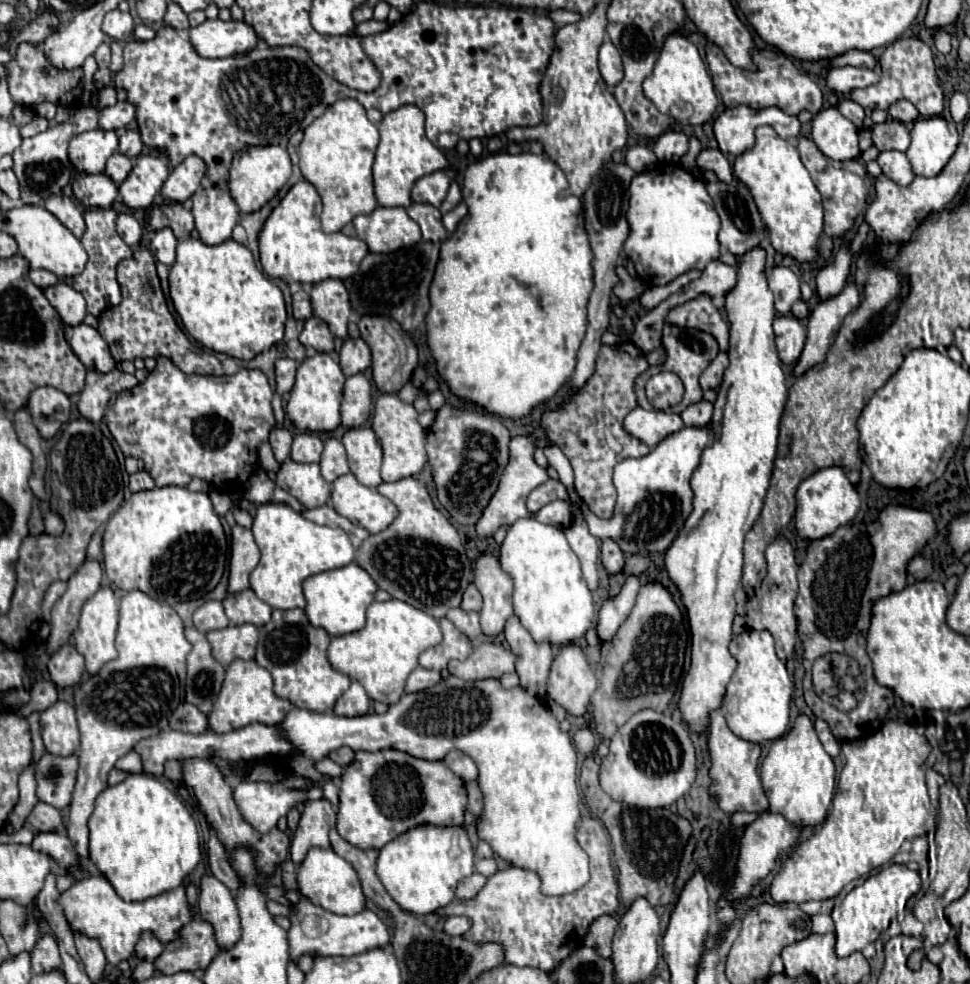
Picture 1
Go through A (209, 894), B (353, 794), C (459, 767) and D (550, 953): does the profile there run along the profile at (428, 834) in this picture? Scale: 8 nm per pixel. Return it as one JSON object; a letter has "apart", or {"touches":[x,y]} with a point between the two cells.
{"A":"apart","B":{"touches":[418,825]},"C":"apart","D":{"touches":[444,905]}}

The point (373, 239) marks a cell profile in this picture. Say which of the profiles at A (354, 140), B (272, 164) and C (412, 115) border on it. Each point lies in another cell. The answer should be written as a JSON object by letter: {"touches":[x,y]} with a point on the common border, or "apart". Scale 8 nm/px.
{"A":{"touches":[363,213]},"B":"apart","C":{"touches":[392,206]}}

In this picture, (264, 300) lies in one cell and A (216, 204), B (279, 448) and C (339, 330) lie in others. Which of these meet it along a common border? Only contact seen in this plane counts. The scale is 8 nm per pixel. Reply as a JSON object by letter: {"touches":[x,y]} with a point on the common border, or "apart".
{"A":{"touches":[213,245]},"B":"apart","C":"apart"}

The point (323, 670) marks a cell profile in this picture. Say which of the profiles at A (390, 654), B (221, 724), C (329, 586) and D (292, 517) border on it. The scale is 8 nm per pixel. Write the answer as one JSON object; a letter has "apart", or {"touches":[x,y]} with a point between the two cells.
{"A":{"touches":[332,665]},"B":{"touches":[272,683]},"C":{"touches":[315,626]},"D":{"touches":[288,609]}}

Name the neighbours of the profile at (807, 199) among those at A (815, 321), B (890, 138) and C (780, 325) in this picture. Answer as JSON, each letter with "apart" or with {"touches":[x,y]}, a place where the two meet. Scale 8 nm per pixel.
{"A":"apart","B":"apart","C":"apart"}

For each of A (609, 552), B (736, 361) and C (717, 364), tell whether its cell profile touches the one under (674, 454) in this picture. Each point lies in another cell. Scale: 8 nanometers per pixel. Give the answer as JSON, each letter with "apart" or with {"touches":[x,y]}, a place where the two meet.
{"A":{"touches":[617,543]},"B":{"touches":[691,486]},"C":"apart"}

